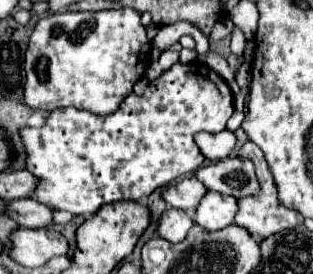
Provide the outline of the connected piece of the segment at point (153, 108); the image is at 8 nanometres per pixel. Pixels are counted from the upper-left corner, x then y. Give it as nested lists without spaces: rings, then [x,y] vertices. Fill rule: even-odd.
[[[176,63],[172,65],[162,77],[158,77],[156,81],[150,81],[146,91],[142,95],[130,93],[122,107],[118,107],[118,111],[110,113],[110,115],[94,115],[90,111],[84,109],[74,109],[74,107],[66,107],[66,109],[56,109],[48,115],[46,123],[40,129],[32,129],[32,127],[22,127],[20,129],[20,137],[24,143],[24,151],[26,151],[26,171],[30,171],[38,181],[36,181],[36,191],[30,195],[30,199],[48,205],[50,209],[60,209],[60,211],[68,211],[72,215],[94,215],[104,203],[114,203],[114,201],[140,201],[142,197],[148,197],[154,189],[158,187],[166,187],[170,181],[174,181],[176,177],[196,171],[202,163],[204,163],[204,155],[200,153],[200,149],[196,147],[192,135],[198,131],[206,131],[206,133],[218,133],[226,127],[226,121],[230,119],[230,115],[234,113],[234,103],[232,103],[232,91],[226,85],[226,81],[222,77],[218,77],[214,71],[210,71],[204,63],[190,63],[190,65],[182,65]]]

